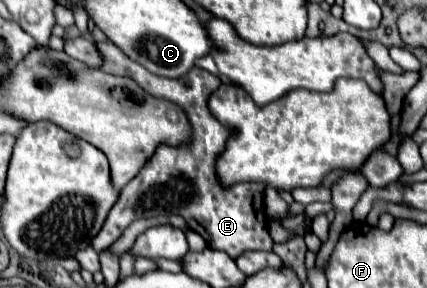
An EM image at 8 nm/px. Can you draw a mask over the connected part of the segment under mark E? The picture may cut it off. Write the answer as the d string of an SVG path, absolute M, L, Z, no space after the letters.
M110 41L98 43L98 49L106 57L102 71L122 77L132 77L150 95L178 103L186 111L194 129L192 129L192 145L184 145L184 147L160 145L154 157L140 171L140 175L122 189L120 199L112 207L102 231L92 239L94 251L100 253L108 249L134 219L152 217L152 215L170 215L170 213L182 215L188 221L190 229L206 239L206 245L210 249L226 251L232 259L252 249L272 251L274 241L268 233L268 217L264 209L266 185L244 181L232 187L224 187L216 175L216 159L226 149L226 141L232 135L232 131L226 129L208 109L208 99L220 87L220 79L198 67L190 69L188 75L178 79L156 77L154 73L148 73L144 67L128 59Z

